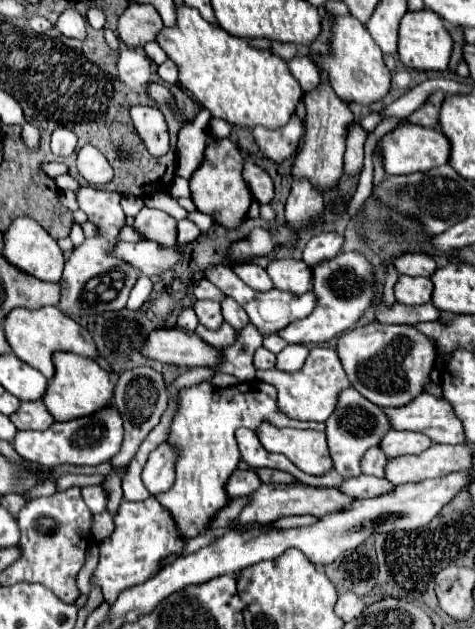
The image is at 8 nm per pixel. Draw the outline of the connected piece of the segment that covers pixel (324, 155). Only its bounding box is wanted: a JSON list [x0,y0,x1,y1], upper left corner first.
[292,67,354,191]

